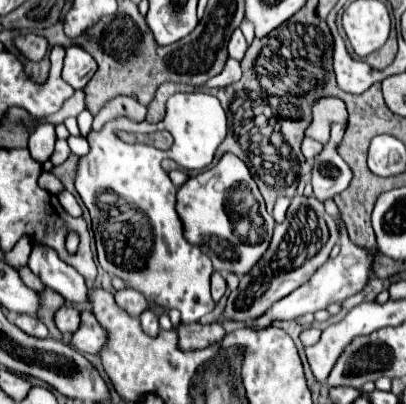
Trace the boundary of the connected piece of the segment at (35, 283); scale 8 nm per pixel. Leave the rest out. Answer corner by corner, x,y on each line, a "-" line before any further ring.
28,266
18,268
18,274
20,274
22,282
24,282
28,288
32,288
32,290
36,290
36,292
44,292
44,290
46,290
46,286
42,284
42,280
40,280

